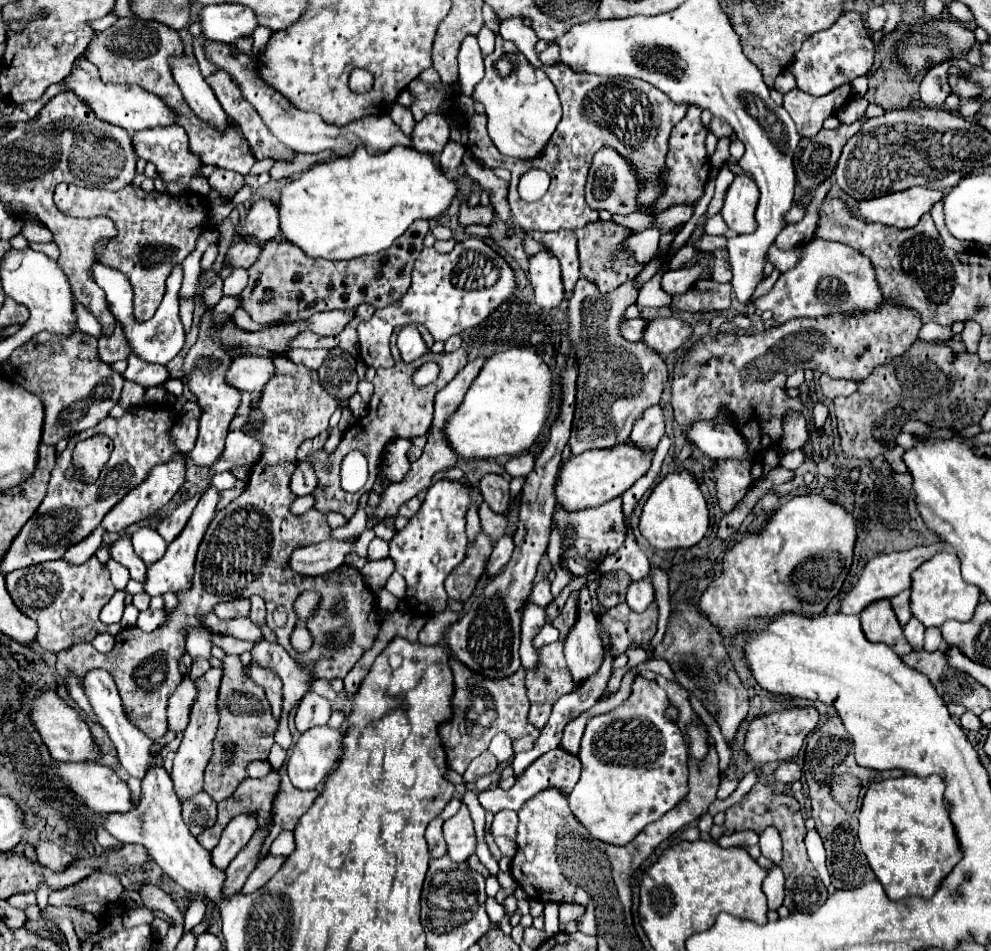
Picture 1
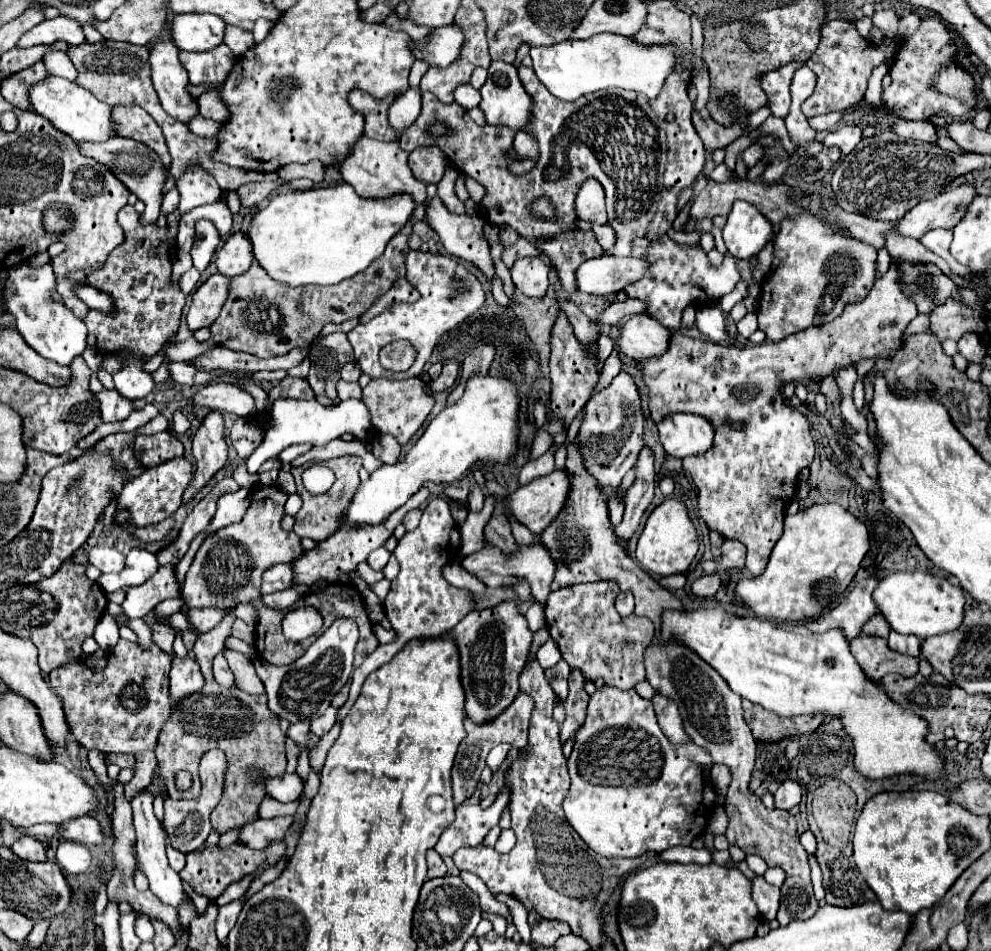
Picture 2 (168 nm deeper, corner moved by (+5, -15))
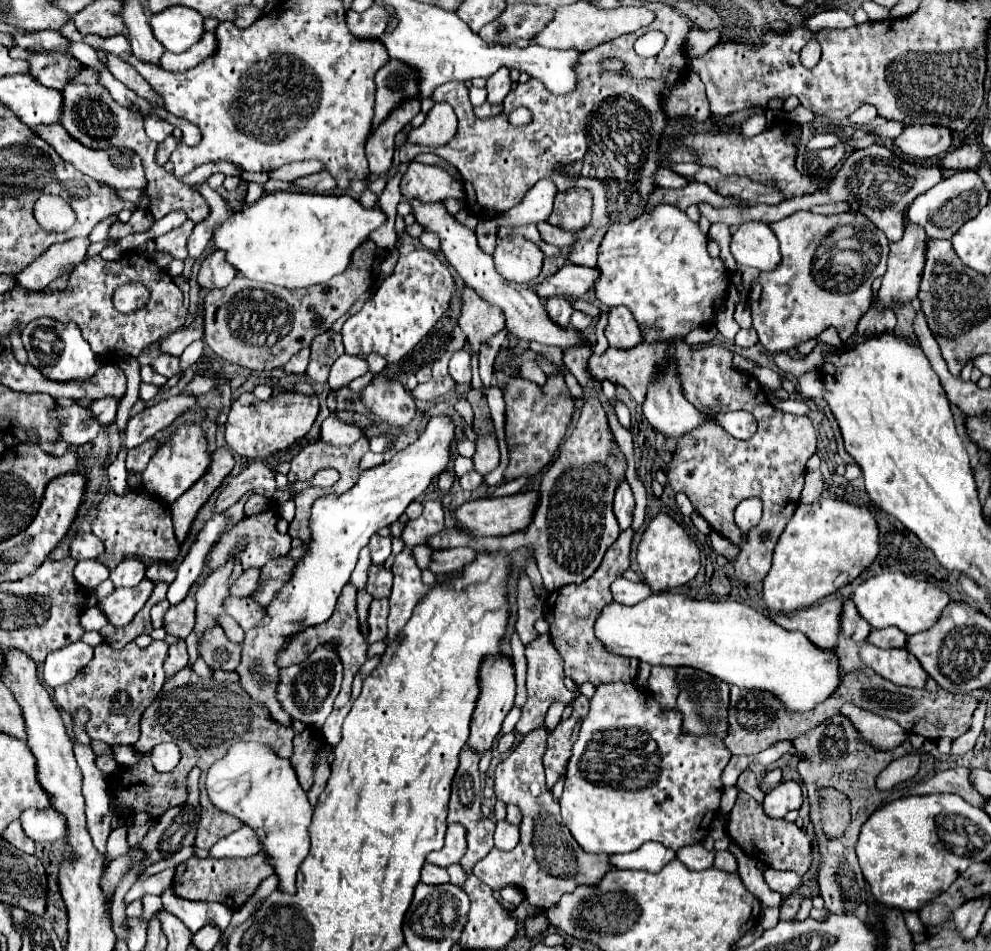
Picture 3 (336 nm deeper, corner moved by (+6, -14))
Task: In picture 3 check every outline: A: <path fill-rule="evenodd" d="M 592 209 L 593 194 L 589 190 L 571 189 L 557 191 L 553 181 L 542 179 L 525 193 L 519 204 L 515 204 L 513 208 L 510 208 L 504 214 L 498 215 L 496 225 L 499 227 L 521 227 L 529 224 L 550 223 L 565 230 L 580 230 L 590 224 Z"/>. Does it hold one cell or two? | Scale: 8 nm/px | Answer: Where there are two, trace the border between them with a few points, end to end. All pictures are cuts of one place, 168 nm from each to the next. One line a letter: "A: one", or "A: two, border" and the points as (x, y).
A: two, border (557, 191), (553, 200), (553, 209), (549, 215), (549, 222)

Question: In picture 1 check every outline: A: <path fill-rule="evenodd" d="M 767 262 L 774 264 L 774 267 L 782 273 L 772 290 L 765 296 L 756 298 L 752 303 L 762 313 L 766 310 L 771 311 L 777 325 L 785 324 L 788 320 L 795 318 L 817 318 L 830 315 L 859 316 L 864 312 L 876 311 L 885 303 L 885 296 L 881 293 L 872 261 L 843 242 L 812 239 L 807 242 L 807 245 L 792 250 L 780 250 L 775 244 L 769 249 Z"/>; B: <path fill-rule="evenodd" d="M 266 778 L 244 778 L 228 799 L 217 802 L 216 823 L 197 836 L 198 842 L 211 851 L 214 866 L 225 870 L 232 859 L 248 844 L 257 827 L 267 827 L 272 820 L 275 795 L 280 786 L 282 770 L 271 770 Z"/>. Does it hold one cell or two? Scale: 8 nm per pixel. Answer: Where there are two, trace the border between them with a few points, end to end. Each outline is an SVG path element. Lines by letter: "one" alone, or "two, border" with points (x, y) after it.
A: two, border (805, 245), (800, 259), (795, 266), (782, 273)
B: two, border (257, 826), (254, 813), (243, 812), (238, 814), (223, 828), (219, 839), (211, 851)

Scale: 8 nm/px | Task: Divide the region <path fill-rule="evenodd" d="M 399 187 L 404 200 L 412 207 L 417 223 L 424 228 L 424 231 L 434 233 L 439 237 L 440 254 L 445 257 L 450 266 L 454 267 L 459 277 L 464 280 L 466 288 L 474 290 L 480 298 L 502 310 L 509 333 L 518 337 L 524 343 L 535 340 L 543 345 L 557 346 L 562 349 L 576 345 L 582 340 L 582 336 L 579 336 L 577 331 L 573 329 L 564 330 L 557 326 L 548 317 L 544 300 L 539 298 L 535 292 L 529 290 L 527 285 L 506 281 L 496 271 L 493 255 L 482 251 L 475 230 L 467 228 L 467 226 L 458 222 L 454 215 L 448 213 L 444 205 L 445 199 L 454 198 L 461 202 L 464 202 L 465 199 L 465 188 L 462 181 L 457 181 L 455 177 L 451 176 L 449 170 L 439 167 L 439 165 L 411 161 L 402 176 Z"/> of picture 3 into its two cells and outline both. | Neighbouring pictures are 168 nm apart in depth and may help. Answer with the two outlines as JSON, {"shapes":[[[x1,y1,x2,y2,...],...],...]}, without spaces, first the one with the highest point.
{"shapes":[[[411,161,400,182,404,198,416,198,424,202,444,201,447,198,464,202,465,188,462,181,439,165]],[[404,198,404,200,412,207,415,220,424,228,424,231,434,233,439,237,440,254,445,257,450,266,454,267,459,277,464,280,466,288,474,290,480,298,502,310,506,327,514,337,518,337,524,343,535,340,543,345,557,346,562,349,576,345,582,340,582,336,579,336,577,331,573,329,564,330,557,326,548,317,544,300,539,298,535,292,529,290,527,285,506,281,496,271,493,255,482,251,475,230,467,228,467,226,458,222,454,215,449,214,444,201,424,202,416,198]]]}

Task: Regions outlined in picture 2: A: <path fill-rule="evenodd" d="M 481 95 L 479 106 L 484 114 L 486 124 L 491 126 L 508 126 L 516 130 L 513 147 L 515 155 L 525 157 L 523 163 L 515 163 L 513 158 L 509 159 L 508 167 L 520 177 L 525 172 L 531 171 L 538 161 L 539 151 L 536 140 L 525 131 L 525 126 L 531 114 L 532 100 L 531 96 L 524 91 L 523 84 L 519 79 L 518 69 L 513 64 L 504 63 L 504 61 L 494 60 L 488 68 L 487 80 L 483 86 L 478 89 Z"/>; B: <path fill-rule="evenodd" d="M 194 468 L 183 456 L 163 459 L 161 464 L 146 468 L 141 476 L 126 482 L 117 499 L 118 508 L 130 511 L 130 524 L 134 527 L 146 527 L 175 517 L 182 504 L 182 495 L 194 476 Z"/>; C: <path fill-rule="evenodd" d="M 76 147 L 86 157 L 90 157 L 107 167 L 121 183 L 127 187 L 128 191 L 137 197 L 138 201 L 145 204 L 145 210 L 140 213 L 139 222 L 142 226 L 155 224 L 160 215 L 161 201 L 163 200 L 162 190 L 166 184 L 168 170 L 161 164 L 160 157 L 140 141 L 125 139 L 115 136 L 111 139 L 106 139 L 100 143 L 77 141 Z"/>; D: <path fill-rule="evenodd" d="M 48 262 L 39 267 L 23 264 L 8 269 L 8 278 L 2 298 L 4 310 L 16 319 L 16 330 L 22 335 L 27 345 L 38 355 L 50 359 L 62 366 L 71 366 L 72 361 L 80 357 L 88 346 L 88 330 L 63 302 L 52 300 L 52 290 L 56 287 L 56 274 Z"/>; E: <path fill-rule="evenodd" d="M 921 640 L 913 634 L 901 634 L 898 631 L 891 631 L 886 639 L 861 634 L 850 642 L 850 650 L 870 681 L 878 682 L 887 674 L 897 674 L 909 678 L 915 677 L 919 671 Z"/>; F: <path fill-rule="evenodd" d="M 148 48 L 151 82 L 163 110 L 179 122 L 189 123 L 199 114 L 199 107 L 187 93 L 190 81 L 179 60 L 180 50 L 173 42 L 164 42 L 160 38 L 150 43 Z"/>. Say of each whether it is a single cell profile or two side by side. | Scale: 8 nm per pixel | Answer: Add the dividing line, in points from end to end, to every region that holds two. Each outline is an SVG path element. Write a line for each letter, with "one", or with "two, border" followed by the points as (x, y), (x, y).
A: one
B: one
C: one
D: one
E: two, border (886, 639), (888, 646), (893, 650), (919, 657)
F: one

